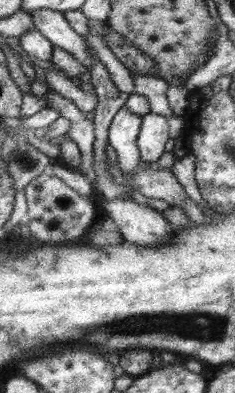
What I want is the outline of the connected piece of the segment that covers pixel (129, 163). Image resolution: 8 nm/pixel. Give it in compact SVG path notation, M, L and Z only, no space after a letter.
M126 105L118 108L110 119L107 143L112 146L117 154L117 162L124 177L134 173L134 167L136 167L139 160L136 139L140 123L141 117L131 113Z

